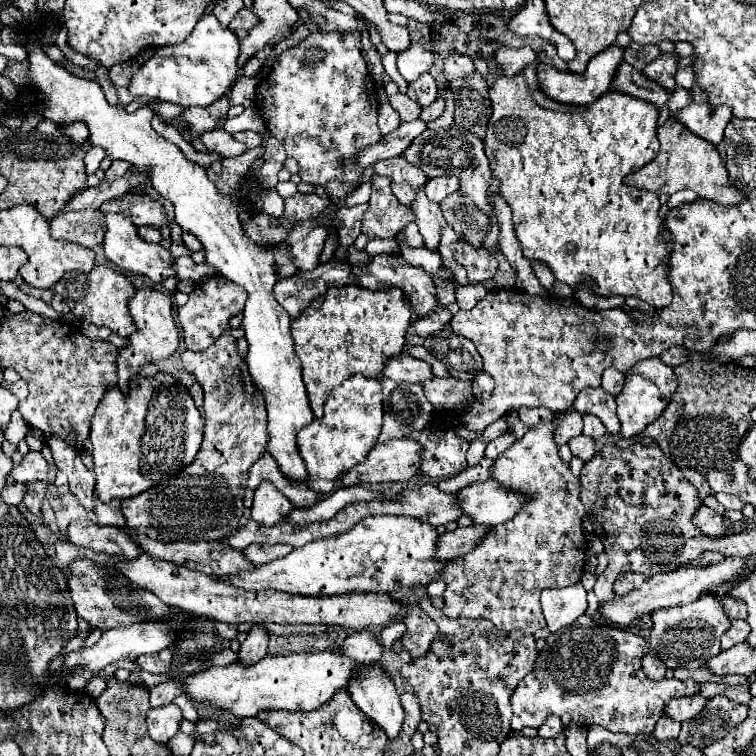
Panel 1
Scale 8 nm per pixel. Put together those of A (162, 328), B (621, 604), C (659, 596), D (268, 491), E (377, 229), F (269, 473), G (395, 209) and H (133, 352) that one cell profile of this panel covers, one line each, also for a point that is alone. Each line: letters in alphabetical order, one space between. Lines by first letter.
A H
B C
D
E G
F

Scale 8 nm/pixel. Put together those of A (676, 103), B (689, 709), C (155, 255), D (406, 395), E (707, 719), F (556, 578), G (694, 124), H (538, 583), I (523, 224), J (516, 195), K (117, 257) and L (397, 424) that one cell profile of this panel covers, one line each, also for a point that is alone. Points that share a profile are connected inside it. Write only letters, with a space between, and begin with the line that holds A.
A
B
C K
D L
E
F H
G
I J

